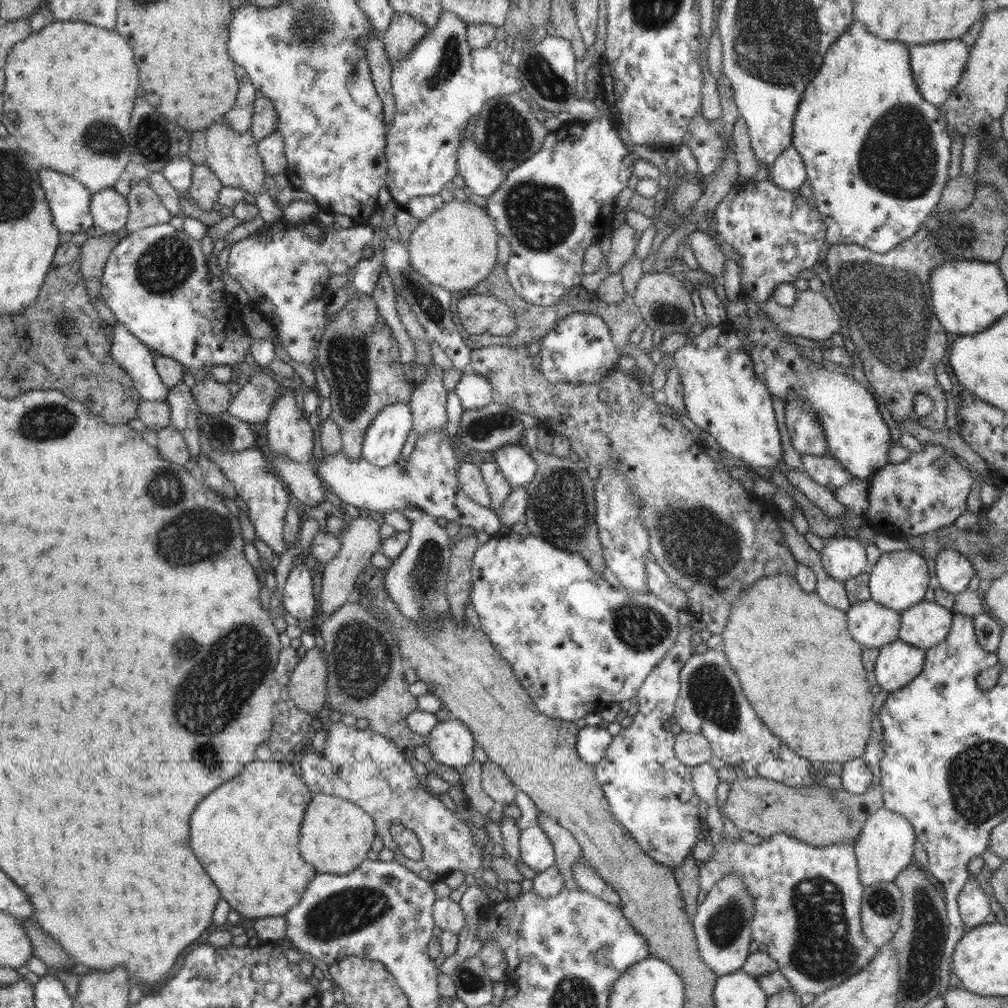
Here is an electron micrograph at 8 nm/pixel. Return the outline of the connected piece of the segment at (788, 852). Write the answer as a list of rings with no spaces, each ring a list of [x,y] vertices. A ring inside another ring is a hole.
[[[776,833],[770,839],[762,839],[757,845],[743,840],[728,841],[723,837],[714,844],[712,859],[700,863],[699,885],[708,892],[724,875],[738,873],[745,889],[754,901],[752,938],[766,946],[767,953],[778,964],[792,990],[798,994],[819,995],[827,988],[838,986],[847,978],[860,972],[879,953],[861,929],[862,895],[865,886],[860,882],[857,858],[852,843],[829,845],[806,844],[787,833]]]

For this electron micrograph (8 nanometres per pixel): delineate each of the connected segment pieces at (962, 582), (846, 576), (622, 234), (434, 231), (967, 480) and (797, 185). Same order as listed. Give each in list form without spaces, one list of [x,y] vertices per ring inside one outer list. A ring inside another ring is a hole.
[[[957,550],[938,551],[930,564],[931,574],[938,578],[939,586],[955,595],[968,589],[968,583],[975,575],[973,564]]]
[[[832,532],[825,540],[819,557],[825,571],[832,578],[845,582],[869,569],[867,547],[858,539]]]
[[[618,219],[612,231],[610,253],[606,258],[609,275],[617,273],[624,266],[624,263],[627,263],[632,258],[632,255],[635,254],[635,248],[638,243],[634,239],[636,233],[623,219]]]
[[[456,199],[448,204],[444,204],[440,210],[430,213],[420,226],[412,232],[410,240],[406,243],[409,263],[412,268],[421,274],[428,282],[441,286],[446,290],[452,292],[460,292],[466,288],[474,288],[478,286],[478,282],[484,282],[487,276],[491,274],[493,268],[496,266],[496,242],[499,238],[504,238],[499,235],[494,227],[494,221],[489,218],[486,208],[480,208],[476,204],[471,203],[469,200],[461,202]]]
[[[924,445],[921,452],[910,452],[909,457],[897,464],[888,463],[880,470],[876,471],[868,480],[869,507],[864,517],[874,526],[878,533],[885,533],[893,537],[908,537],[934,532],[952,525],[956,518],[966,512],[966,499],[972,484],[976,481],[976,474],[971,468],[966,468],[954,459],[952,454],[946,453],[946,448],[942,445]],[[934,460],[945,460],[945,467],[939,469],[934,465]]]
[[[790,146],[780,153],[767,177],[784,191],[796,193],[807,180],[806,167],[798,151]]]

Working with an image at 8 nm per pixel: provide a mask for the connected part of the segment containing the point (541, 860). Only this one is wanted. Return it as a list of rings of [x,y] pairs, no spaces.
[[[537,825],[520,831],[519,847],[521,861],[537,873],[555,865],[555,850],[552,843]]]

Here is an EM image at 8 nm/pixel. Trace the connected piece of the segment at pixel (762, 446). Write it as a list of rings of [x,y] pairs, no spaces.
[[[724,325],[708,326],[673,355],[672,364],[681,378],[690,420],[713,436],[730,456],[744,460],[752,468],[781,466],[778,462],[783,460],[782,441],[771,392],[756,376],[753,360],[744,349],[741,336],[729,332]]]

